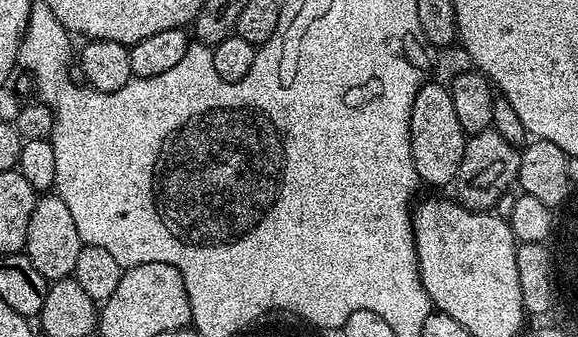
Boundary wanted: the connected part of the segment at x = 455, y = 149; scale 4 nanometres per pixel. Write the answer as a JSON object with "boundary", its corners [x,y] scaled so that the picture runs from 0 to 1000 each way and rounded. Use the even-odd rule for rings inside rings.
{"boundary":[[[753,237],[735,243],[716,285],[716,320],[709,332],[709,439],[716,463],[716,499],[728,543],[768,552],[787,543],[789,516],[799,487],[799,451],[806,401],[799,368],[792,368],[792,332],[785,332],[782,270]]]}

